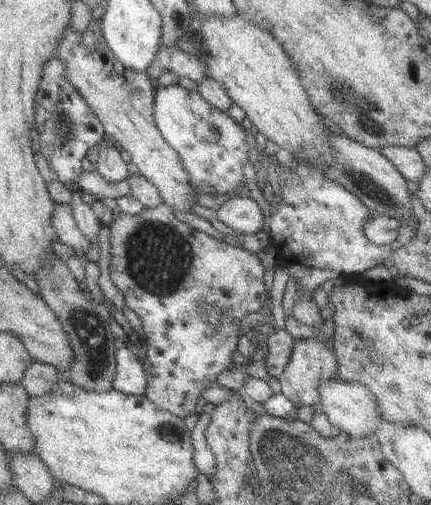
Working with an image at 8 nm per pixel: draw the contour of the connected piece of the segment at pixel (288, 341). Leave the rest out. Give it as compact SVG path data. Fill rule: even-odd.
M278 329L266 336L268 336L264 343L268 346L268 355L265 356L266 367L271 376L279 378L288 365L295 338L285 329Z

